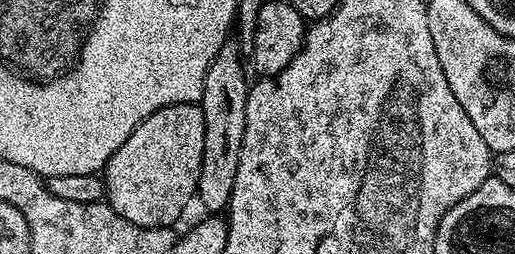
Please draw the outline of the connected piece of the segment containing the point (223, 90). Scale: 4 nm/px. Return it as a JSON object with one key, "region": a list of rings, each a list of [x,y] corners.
{"region":[[[230,38],[214,54],[210,70],[206,70],[206,82],[202,82],[200,109],[204,119],[204,141],[202,142],[202,166],[198,174],[196,196],[198,204],[208,214],[220,214],[227,209],[228,200],[234,190],[234,174],[238,174],[238,158],[242,154],[242,134],[246,134],[246,98],[250,79],[244,73],[245,57],[241,56],[235,39]]]}

